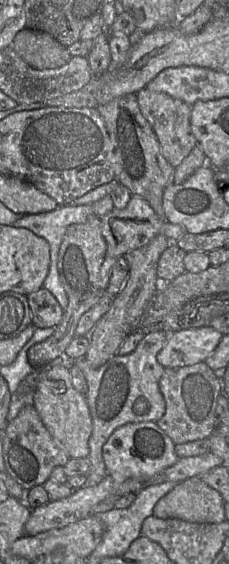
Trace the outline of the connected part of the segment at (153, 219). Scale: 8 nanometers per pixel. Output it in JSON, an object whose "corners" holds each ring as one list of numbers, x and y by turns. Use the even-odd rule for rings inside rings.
{"corners":[[132,195,124,209,114,208,100,217,102,220,102,235,107,243,106,256,118,258,128,251,147,245,158,234,164,234,171,242,176,242,186,230,179,224,162,220,142,197]]}

